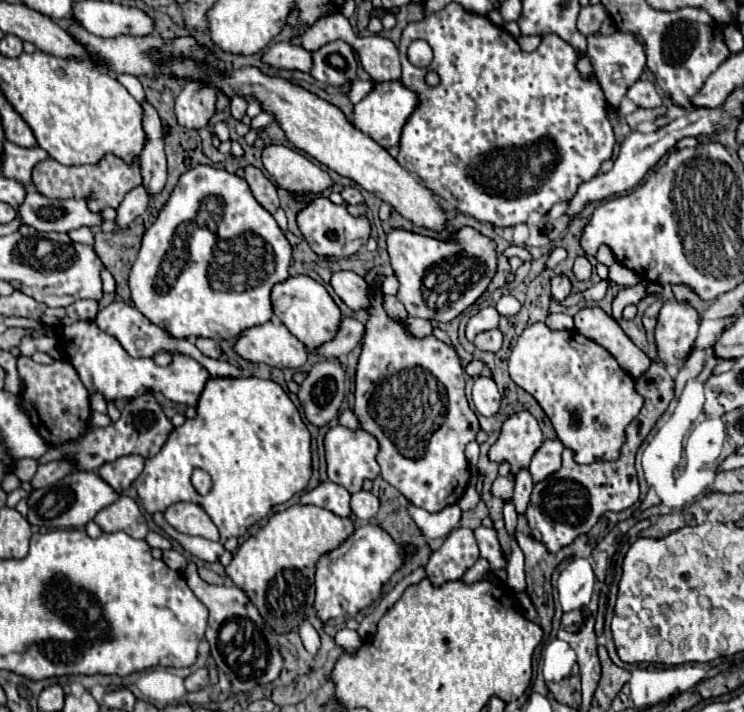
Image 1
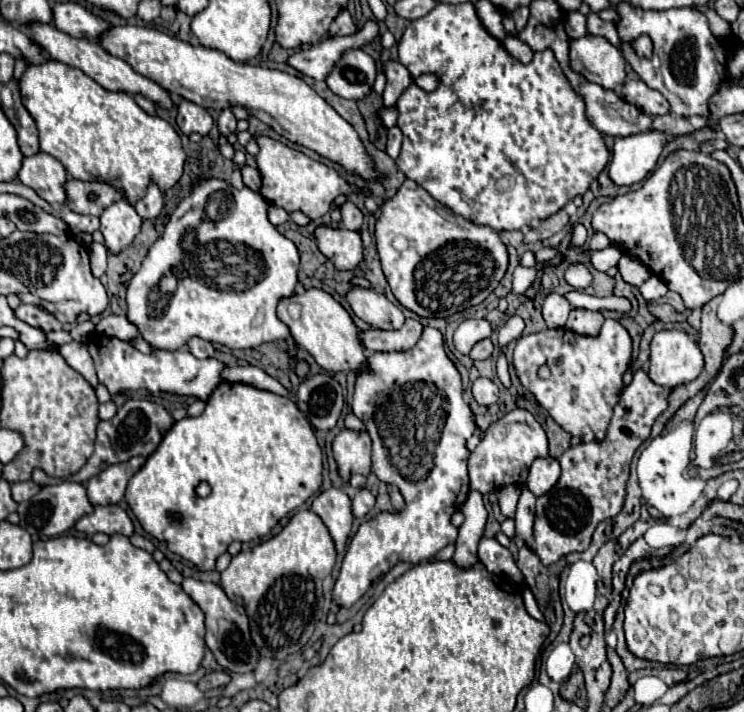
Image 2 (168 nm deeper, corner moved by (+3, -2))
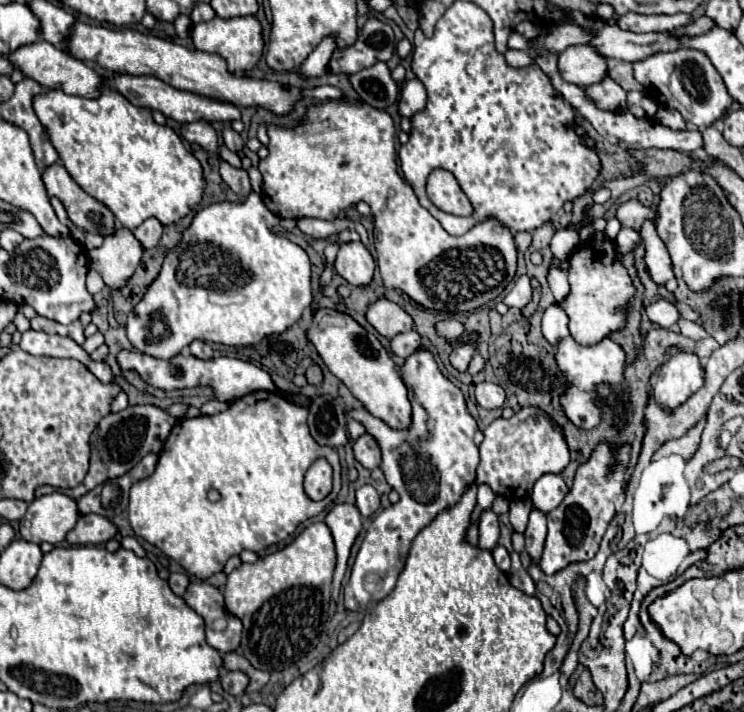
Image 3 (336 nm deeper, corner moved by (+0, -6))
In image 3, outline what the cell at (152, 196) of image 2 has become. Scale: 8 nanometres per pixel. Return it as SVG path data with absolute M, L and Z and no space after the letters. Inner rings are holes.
M147 218L141 226L135 228L135 238L141 242L143 248L151 248L159 242L163 232L163 224L157 218Z

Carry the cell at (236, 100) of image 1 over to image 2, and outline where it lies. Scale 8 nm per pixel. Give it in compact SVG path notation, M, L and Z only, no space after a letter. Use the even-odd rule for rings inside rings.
M226 108L226 110L220 112L220 118L218 118L218 132L220 132L222 136L228 136L228 134L236 132L236 118L234 118L234 114L232 114L230 108Z

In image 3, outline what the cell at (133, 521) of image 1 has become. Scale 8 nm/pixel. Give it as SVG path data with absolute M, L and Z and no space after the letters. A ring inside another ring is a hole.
M85 514L77 520L65 540L69 544L105 544L117 532L117 526L109 518L103 518L101 514Z

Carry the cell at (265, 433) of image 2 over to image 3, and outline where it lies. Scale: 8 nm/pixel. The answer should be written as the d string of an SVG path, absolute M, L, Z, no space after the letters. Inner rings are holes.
M263 390L263 392L251 392L251 394L243 396L243 398L231 400L231 402L229 402L229 408L223 410L223 412L219 412L219 414L179 420L179 422L173 426L173 430L171 430L171 434L169 434L169 438L167 438L167 442L165 442L161 454L159 454L159 462L157 462L157 466L155 466L155 472L153 472L149 478L145 478L145 480L141 480L141 482L137 482L137 484L131 486L131 494L129 494L129 522L131 522L131 528L135 530L137 536L145 538L147 542L151 542L151 544L157 546L159 550L163 550L169 558L177 560L187 572L191 572L191 574L195 574L197 578L205 580L205 578L209 578L211 574L221 572L223 566L225 566L225 562L227 562L227 558L233 556L233 554L239 554L243 548L245 548L245 550L253 550L253 552L261 552L261 550L265 550L267 546L285 540L285 538L287 538L289 534L293 534L295 528L297 528L301 522L305 522L309 516L315 516L315 514L319 514L321 510L325 510L327 506L331 506L333 500L335 500L335 496L337 496L337 492L339 492L339 488L341 488L341 466L339 466L337 450L335 450L335 448L329 448L329 446L319 446L319 444L311 438L309 426L307 426L307 408L305 408L305 406L297 406L297 404L285 400L279 392L267 392L267 390ZM317 458L325 458L325 460L331 464L331 468L333 468L333 490L331 490L331 494L329 494L327 498L323 498L323 500L319 500L319 502L311 500L311 498L305 494L305 486L303 486L305 472L309 470L309 466L311 466ZM211 488L215 488L217 492L221 492L221 500L219 500L219 502L209 502L209 500L207 500L207 492L209 492Z

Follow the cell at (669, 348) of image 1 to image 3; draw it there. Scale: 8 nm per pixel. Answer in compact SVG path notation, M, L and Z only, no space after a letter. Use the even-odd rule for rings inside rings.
M671 346L665 350L665 362L661 364L657 376L653 378L653 398L659 406L667 406L675 410L681 406L691 394L695 394L705 384L705 370L693 352L685 352L679 346Z

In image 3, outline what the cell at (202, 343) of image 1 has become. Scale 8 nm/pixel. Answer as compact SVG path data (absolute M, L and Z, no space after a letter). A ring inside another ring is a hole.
M195 340L195 342L191 342L189 350L191 350L193 356L197 356L197 358L201 358L201 360L209 360L209 358L213 356L213 348L211 348L209 344L205 344L203 340Z

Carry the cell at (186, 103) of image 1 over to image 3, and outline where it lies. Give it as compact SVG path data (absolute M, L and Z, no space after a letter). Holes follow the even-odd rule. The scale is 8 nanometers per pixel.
M189 122L181 126L181 136L187 142L195 142L201 148L209 150L209 152L219 152L217 150L217 134L211 128L209 122Z

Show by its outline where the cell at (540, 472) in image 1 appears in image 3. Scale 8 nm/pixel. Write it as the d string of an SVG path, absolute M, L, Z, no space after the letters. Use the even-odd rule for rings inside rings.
M543 474L543 478L539 478L533 486L533 506L539 508L541 512L549 512L555 506L561 504L561 500L565 498L565 494L569 492L565 480L561 474Z

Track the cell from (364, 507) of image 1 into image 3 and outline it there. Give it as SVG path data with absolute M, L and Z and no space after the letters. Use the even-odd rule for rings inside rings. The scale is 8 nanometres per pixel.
M361 486L357 490L357 508L363 518L369 518L379 508L379 494L373 486Z

